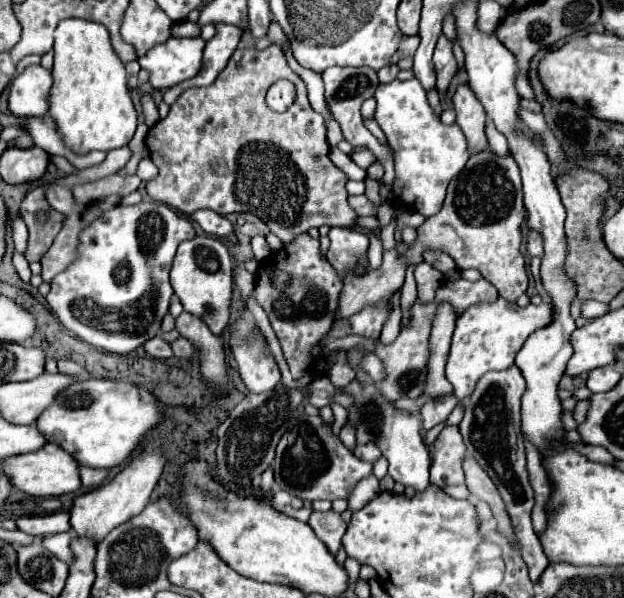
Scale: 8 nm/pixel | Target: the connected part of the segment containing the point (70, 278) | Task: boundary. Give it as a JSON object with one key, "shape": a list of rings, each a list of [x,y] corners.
{"shape":[[[140,202],[136,206],[114,206],[80,232],[78,258],[64,272],[54,276],[46,302],[62,326],[84,342],[106,352],[128,354],[160,332],[162,318],[168,312],[170,298],[174,294],[168,272],[172,268],[176,248],[194,236],[196,232],[190,220],[178,216],[166,204]]]}

